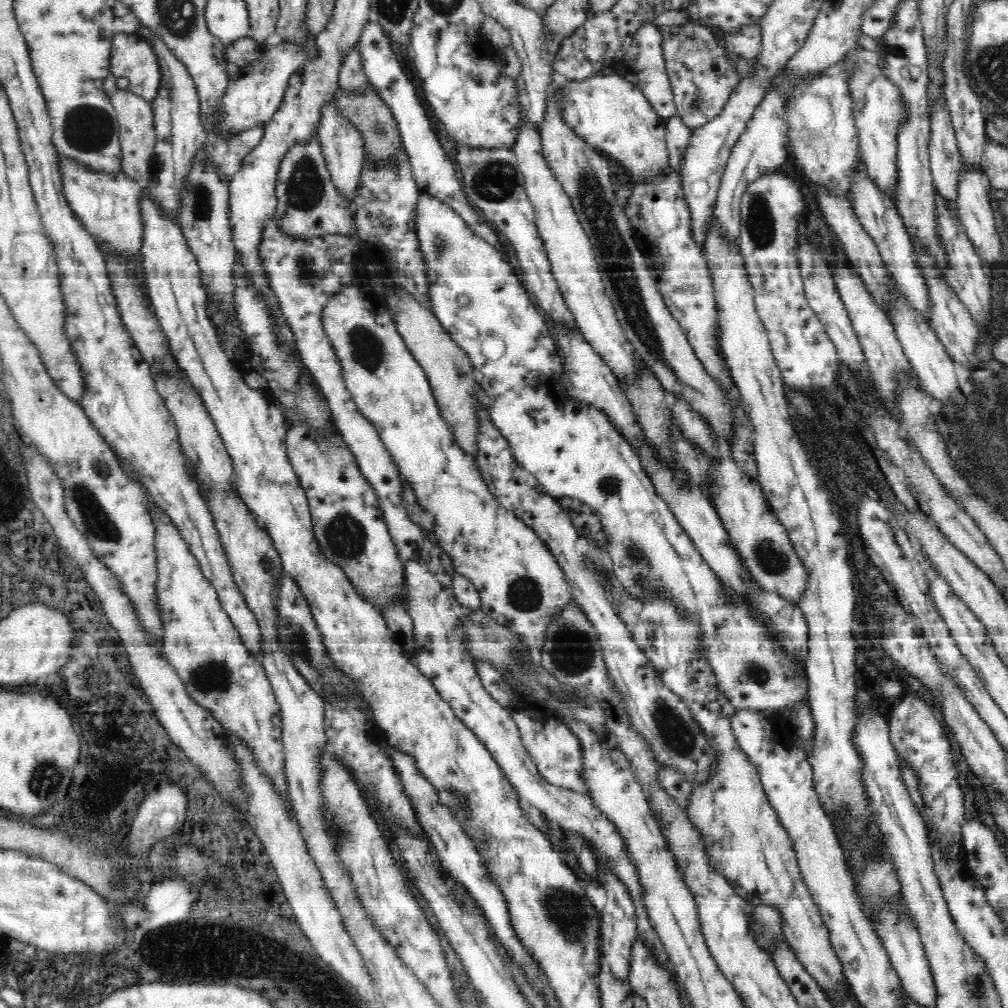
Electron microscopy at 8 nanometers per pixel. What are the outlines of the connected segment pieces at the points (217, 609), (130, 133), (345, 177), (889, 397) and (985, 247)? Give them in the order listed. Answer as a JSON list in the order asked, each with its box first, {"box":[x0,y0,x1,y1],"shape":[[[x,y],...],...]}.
[{"box":[150,507,295,819],"shape":[[[158,507],[156,510],[152,510],[150,518],[152,518],[153,526],[156,527],[157,596],[165,632],[162,646],[163,656],[180,677],[181,684],[185,686],[189,698],[208,713],[213,714],[213,717],[225,730],[229,730],[235,738],[244,742],[248,750],[252,751],[257,768],[269,778],[275,792],[283,798],[284,805],[287,805],[291,818],[295,819],[291,798],[288,797],[288,780],[284,775],[285,755],[280,705],[278,701],[274,702],[276,697],[265,668],[260,660],[256,660],[242,643],[239,630],[236,629],[232,619],[228,617],[219,602],[215,586],[212,586],[212,583],[204,577],[198,559],[191,553],[189,543],[185,542],[181,532],[170,519],[170,515]]]},{"box":[103,75,156,183],"shape":[[[114,75],[104,78],[103,87],[106,96],[111,100],[117,112],[120,125],[120,145],[122,150],[121,172],[139,183],[147,181],[149,176],[150,159],[155,154],[156,129],[154,128],[153,103],[116,86]]]},{"box":[318,94,365,202],"shape":[[[335,94],[326,102],[323,110],[320,110],[321,124],[319,127],[318,143],[321,146],[328,172],[331,174],[331,181],[343,196],[345,202],[352,202],[358,194],[358,182],[362,172],[362,162],[365,162],[365,151],[363,140],[356,127],[345,122],[341,118],[339,110],[336,109]]]},{"box":[830,253,913,408],"shape":[[[835,253],[834,261],[830,261],[830,270],[832,270],[831,273],[840,298],[848,311],[848,315],[850,315],[850,321],[852,321],[856,337],[858,337],[858,341],[862,345],[862,351],[864,351],[864,357],[866,357],[866,363],[868,363],[875,390],[879,390],[879,398],[884,398],[886,404],[893,408],[893,405],[896,404],[900,376],[904,376],[904,374],[910,376],[913,366],[904,354],[894,327],[890,324],[884,310],[881,310],[873,302],[871,294],[865,289],[860,277],[850,267],[846,258],[843,256],[839,258],[839,255]]]},{"box":[956,166,1002,265],"shape":[[[962,166],[960,182],[958,182],[956,210],[967,237],[987,265],[988,262],[1002,262],[1002,242],[1000,242],[1000,236],[996,232],[996,214],[992,210],[988,192],[990,192],[988,190],[988,178],[984,176],[982,168]]]}]

